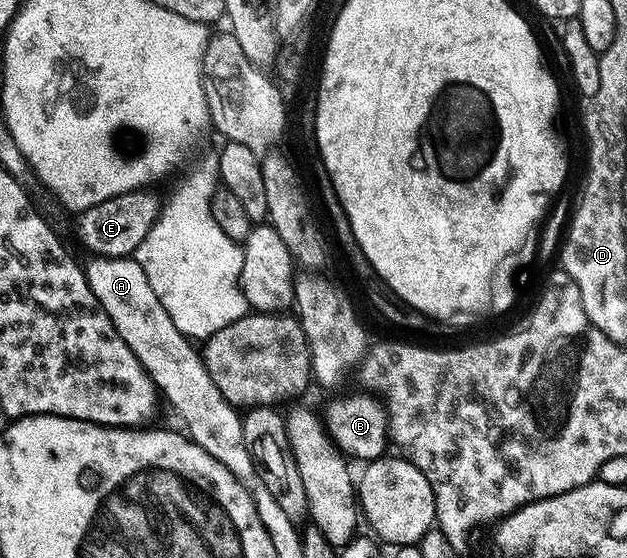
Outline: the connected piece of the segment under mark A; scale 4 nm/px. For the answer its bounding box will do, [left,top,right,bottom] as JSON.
[85,256,265,492]

